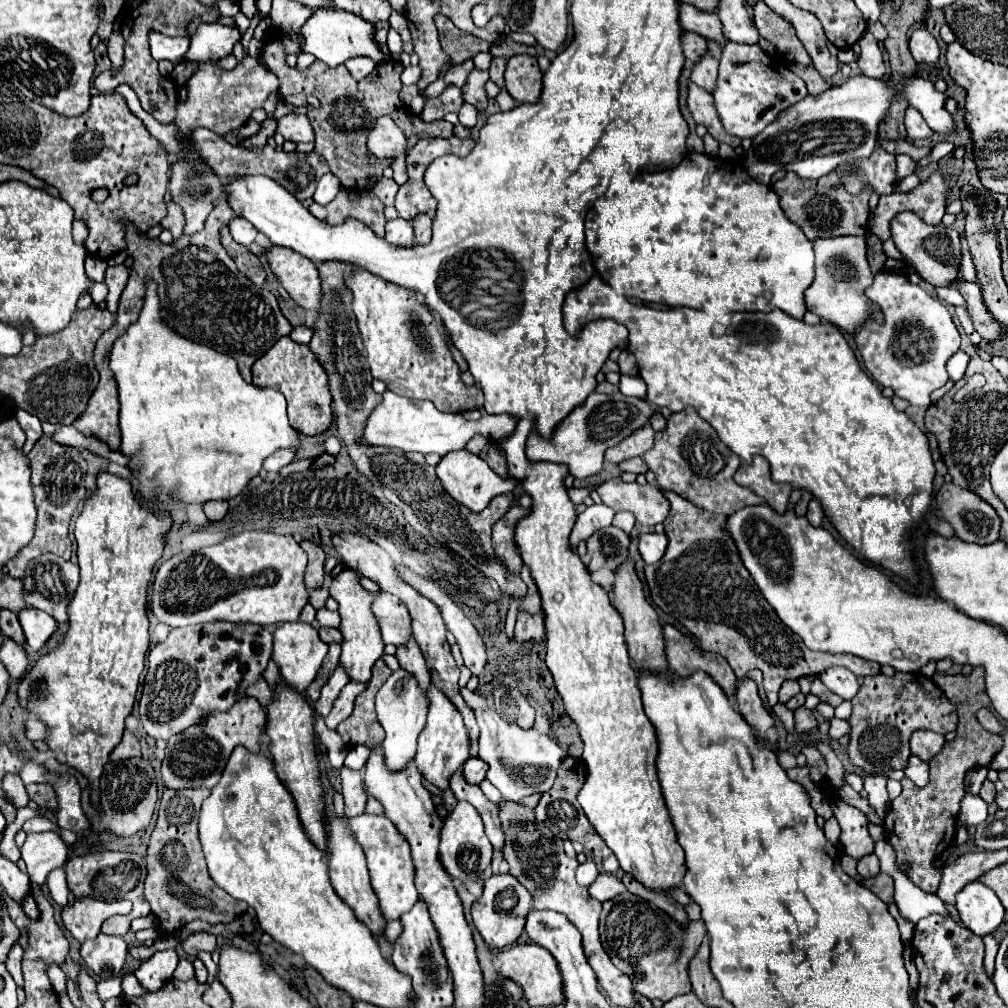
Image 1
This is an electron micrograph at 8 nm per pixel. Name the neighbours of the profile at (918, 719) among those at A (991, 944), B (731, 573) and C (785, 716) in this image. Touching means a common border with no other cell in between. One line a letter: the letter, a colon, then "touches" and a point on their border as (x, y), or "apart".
A: apart
B: touches (869, 675)
C: apart

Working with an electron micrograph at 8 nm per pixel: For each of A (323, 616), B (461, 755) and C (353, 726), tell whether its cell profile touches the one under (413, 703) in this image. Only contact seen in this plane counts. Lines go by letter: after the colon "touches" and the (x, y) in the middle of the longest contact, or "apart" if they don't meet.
A: apart
B: touches (424, 724)
C: touches (375, 709)

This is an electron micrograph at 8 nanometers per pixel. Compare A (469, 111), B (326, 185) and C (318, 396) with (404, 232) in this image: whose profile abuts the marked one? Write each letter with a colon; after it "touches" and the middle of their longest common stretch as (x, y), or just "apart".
A: apart
B: apart
C: apart

